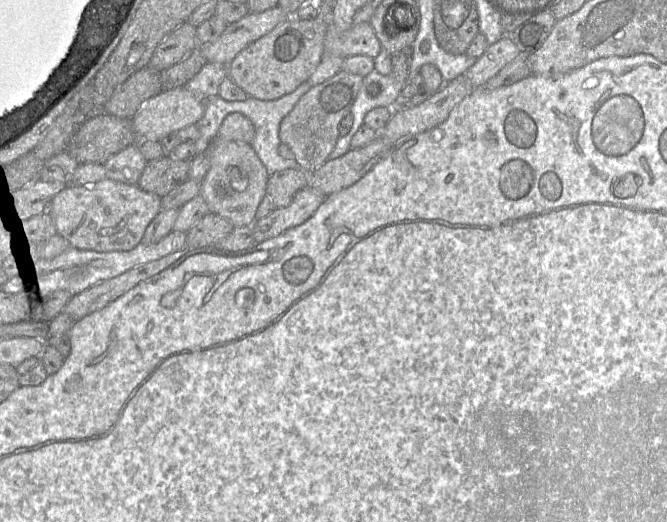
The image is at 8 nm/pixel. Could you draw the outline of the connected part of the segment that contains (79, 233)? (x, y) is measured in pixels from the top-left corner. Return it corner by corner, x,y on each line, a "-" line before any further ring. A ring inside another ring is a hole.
104,179
88,186
67,186
56,194
49,206
57,234
64,237
70,246
96,252
129,251
142,242
148,225
162,210
162,198
148,193
138,185
129,185
111,179

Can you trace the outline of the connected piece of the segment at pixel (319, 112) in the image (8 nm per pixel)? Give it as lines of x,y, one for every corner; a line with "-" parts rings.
341,69
331,78
313,86
281,121
280,141
291,149
296,162
303,171
311,173
329,159
329,155
340,137
340,122
350,113
363,85
363,78

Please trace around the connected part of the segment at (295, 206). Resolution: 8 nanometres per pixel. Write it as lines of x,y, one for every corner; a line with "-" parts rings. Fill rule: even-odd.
307,186
298,191
288,206
284,208
276,208
268,216
254,221
251,227
255,242
261,243
265,240
277,237
286,230
304,223
316,212
319,206
323,203
325,197
326,196
320,191
311,186

